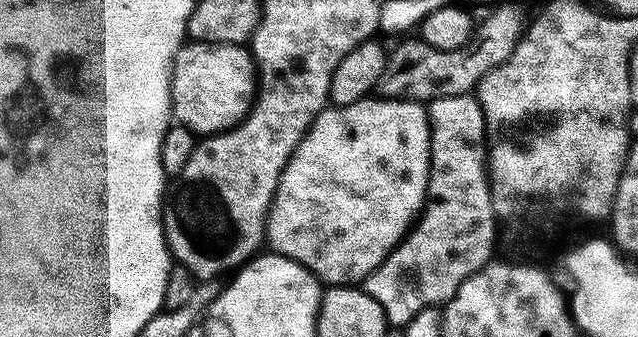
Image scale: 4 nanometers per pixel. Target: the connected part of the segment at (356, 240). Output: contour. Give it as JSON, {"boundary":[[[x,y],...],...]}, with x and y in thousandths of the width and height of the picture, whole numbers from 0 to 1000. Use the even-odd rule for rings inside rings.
{"boundary":[[[577,285],[545,315],[514,312],[494,347],[486,380],[475,395],[475,412],[462,430],[462,448],[456,454],[440,510],[425,614],[418,620],[417,727],[429,751],[470,777],[486,813],[500,828],[502,840],[514,852],[556,849],[567,840],[571,825],[577,825],[597,786],[602,766],[608,766],[614,742],[638,703],[644,674],[650,668],[663,605],[669,593],[669,537],[674,507],[676,365],[669,359],[669,329],[658,306]]]}

